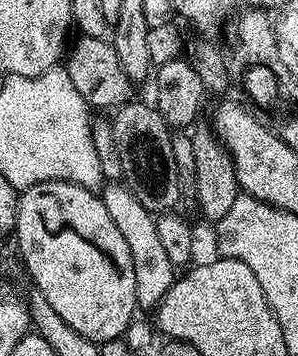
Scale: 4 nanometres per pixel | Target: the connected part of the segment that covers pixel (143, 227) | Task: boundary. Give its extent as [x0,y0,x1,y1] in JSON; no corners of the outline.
[99,181,175,311]

